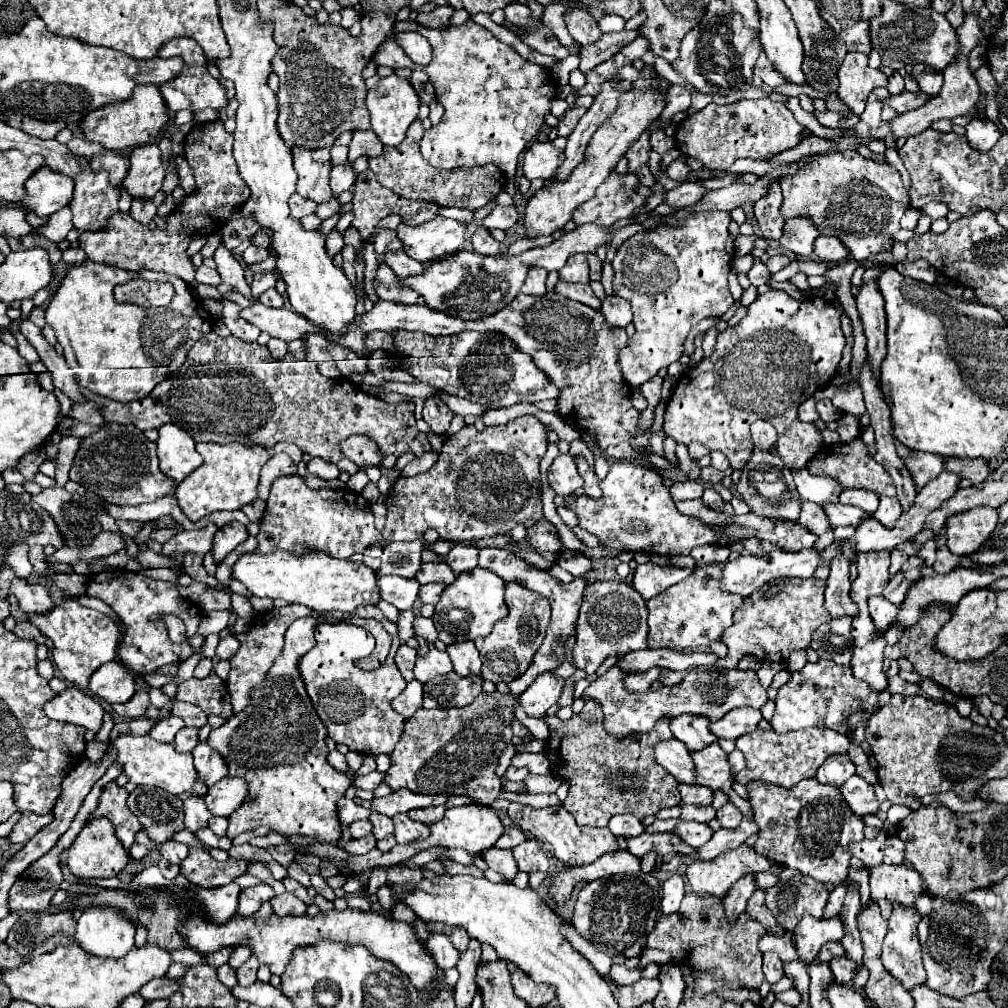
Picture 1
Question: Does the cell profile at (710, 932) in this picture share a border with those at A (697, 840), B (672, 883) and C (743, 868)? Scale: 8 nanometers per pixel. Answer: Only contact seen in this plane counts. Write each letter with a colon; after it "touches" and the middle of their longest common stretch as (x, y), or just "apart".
A: apart
B: touches (678, 909)
C: touches (705, 894)

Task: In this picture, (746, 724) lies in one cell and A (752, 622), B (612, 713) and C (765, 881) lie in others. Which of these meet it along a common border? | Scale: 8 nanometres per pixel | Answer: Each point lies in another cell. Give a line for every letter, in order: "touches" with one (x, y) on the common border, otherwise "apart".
A: apart
B: touches (734, 709)
C: apart

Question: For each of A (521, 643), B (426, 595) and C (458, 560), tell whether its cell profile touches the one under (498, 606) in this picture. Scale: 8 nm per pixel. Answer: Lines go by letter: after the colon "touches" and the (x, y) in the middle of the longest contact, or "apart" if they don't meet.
A: touches (500, 619)
B: touches (441, 595)
C: touches (467, 570)

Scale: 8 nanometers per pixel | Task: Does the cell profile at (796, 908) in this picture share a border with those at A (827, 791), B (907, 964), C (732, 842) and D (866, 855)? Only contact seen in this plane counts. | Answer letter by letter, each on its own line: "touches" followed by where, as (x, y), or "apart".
A: touches (813, 878)
B: apart
C: apart
D: apart

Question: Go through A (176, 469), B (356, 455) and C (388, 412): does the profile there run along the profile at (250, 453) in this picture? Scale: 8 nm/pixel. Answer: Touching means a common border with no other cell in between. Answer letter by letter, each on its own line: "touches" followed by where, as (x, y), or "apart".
A: touches (195, 468)
B: apart
C: touches (235, 442)

